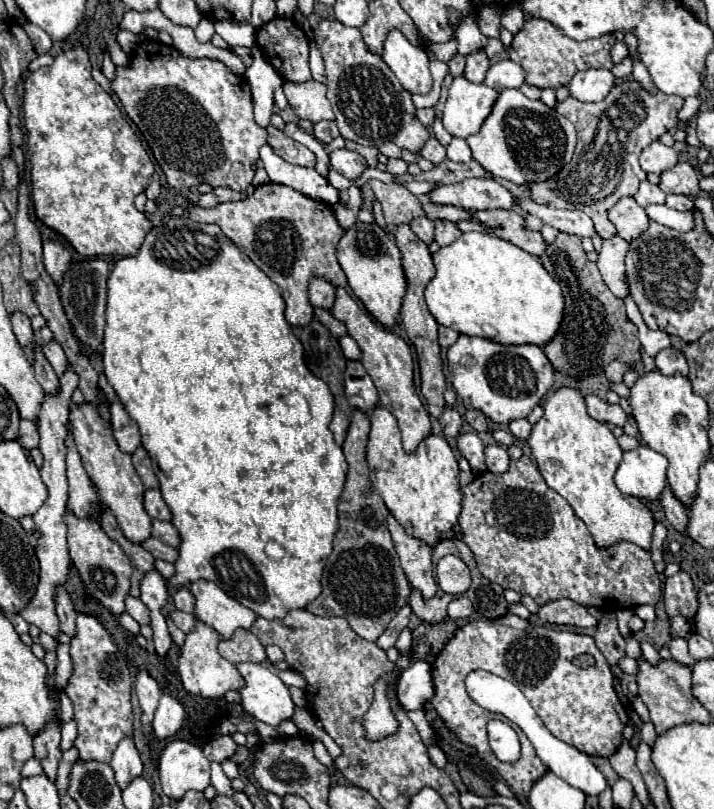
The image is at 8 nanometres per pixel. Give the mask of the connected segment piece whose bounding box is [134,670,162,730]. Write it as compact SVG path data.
M148 670L138 672L134 686L136 686L136 694L140 700L140 708L142 708L142 726L144 726L144 730L150 730L152 716L154 716L154 710L156 710L162 690L160 690L158 682L150 676Z

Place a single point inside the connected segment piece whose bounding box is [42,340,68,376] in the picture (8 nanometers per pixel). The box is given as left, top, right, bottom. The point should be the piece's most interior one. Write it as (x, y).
(53, 351)

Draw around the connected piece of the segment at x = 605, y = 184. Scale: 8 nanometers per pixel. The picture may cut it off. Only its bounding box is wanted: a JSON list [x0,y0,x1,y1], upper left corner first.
[528,78,684,238]

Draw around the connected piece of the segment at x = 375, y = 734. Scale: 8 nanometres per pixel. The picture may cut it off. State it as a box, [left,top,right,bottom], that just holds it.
[364,678,396,740]

